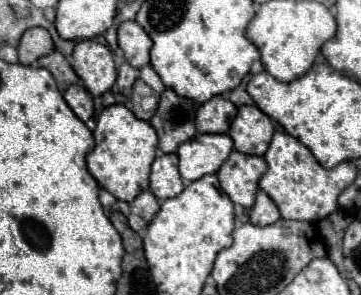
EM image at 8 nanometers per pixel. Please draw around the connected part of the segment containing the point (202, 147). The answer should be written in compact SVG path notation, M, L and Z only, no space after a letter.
M198 133L188 139L178 149L178 169L184 181L196 181L208 173L216 173L220 165L228 159L234 145L230 135L210 135Z

